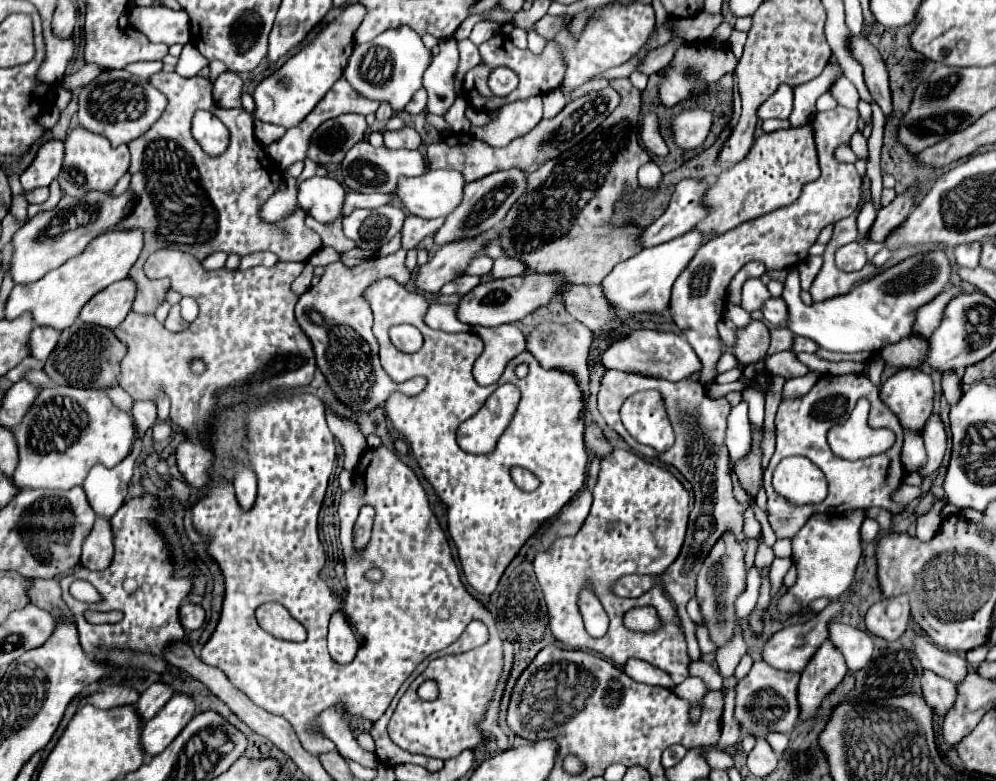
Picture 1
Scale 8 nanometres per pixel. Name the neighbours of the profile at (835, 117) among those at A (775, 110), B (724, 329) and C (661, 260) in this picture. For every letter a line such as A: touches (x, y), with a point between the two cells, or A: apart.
A: apart
B: touches (719, 334)
C: touches (681, 273)

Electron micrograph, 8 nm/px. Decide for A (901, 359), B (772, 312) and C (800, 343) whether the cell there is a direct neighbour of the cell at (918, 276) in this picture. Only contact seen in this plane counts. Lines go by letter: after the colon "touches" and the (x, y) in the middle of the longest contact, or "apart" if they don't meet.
A: touches (895, 342)
B: touches (785, 310)
C: touches (808, 339)

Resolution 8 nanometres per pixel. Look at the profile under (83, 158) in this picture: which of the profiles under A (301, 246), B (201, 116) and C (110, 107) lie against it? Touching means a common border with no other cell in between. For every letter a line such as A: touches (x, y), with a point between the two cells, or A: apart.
A: touches (129, 157)
B: apart
C: touches (101, 135)

